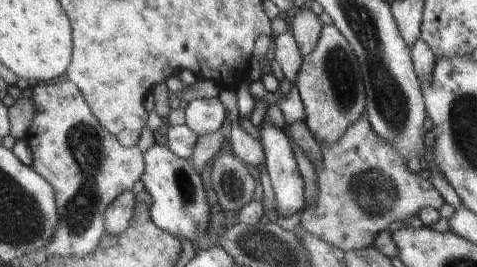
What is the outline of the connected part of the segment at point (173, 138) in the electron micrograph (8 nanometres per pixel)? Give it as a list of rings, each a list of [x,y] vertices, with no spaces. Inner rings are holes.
[[[187,124],[170,126],[169,145],[155,144],[145,152],[147,169],[143,182],[146,190],[153,194],[153,219],[165,231],[173,235],[184,236],[192,243],[198,242],[198,237],[208,226],[208,204],[204,184],[198,176],[193,163],[194,153],[198,146],[198,133]]]

